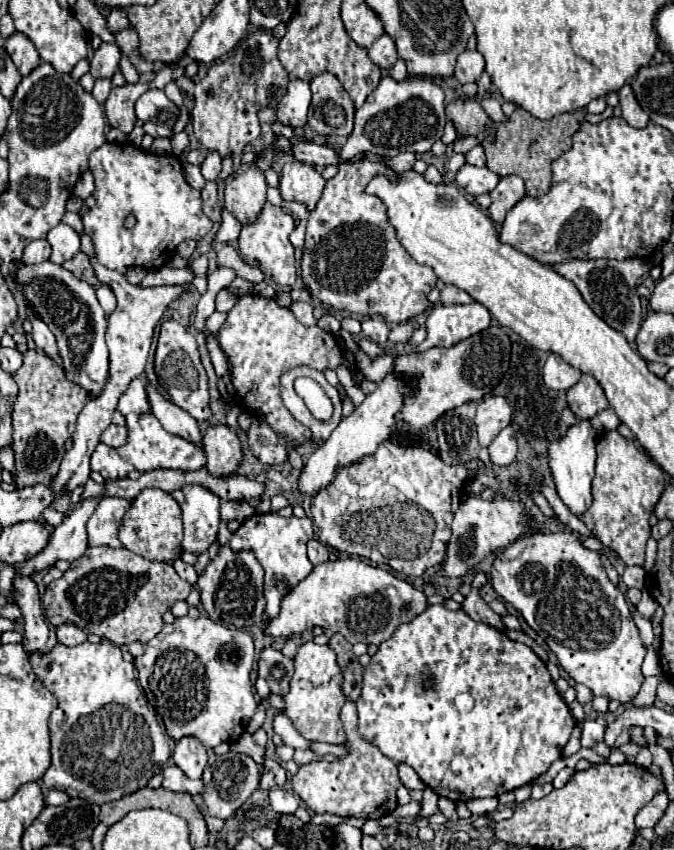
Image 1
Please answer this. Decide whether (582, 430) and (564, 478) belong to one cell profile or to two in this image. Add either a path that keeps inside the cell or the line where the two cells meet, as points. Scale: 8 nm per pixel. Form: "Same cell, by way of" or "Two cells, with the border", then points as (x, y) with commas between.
Same cell, by way of (562, 473)

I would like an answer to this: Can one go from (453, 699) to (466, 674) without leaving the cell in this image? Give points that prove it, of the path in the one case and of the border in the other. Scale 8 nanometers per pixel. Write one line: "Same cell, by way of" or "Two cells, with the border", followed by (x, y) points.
Same cell, by way of (450, 697)

